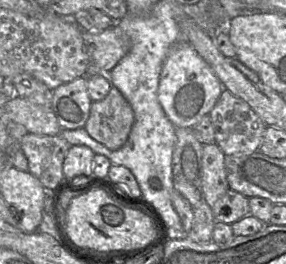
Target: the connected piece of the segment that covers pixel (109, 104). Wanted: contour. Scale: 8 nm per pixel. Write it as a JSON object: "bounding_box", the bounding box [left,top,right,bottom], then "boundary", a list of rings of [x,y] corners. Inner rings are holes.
{"bounding_box":[84,87,134,150],"boundary":[[[112,87],[100,101],[92,101],[84,129],[110,150],[121,148],[134,124],[134,112],[122,93]]]}

